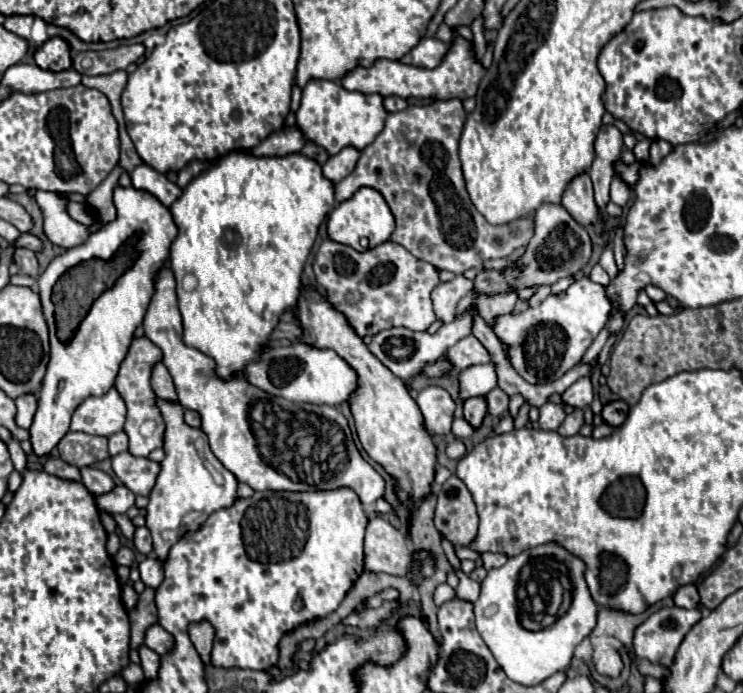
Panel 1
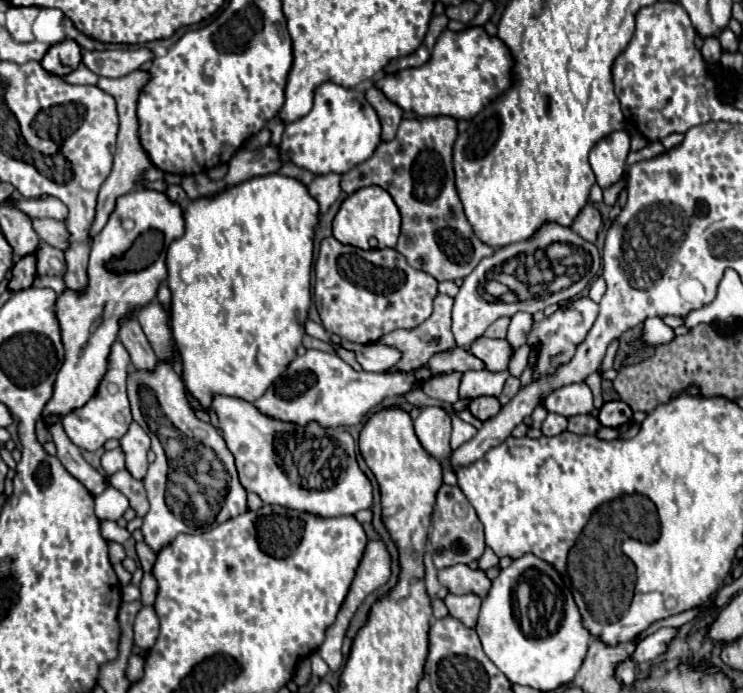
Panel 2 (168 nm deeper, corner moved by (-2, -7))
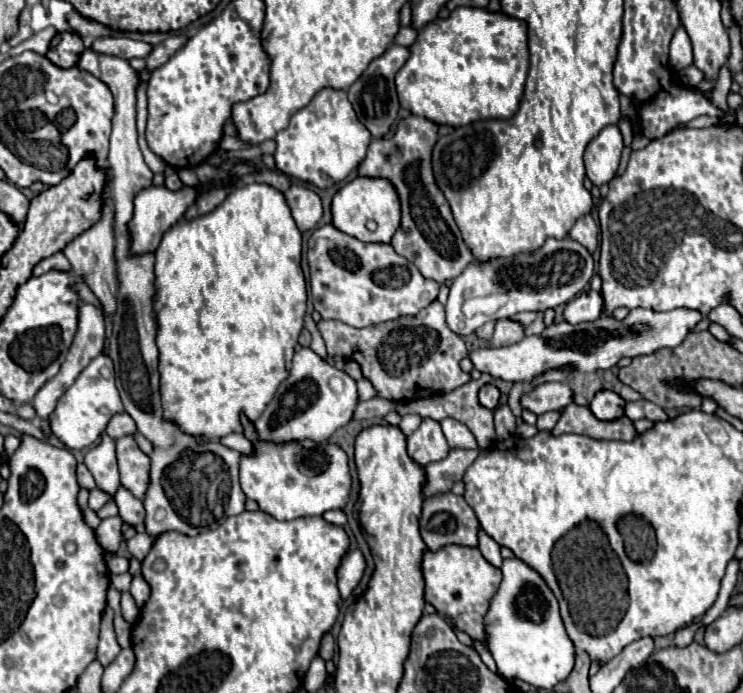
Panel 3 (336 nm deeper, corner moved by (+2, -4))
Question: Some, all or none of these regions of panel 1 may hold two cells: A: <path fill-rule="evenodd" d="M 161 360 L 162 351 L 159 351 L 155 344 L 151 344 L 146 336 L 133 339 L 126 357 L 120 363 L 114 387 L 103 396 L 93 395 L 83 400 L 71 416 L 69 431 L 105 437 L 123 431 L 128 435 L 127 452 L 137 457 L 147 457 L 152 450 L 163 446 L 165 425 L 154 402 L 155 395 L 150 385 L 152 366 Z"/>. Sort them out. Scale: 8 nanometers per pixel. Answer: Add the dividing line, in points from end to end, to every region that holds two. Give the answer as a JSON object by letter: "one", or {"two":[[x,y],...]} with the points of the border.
{"A":{"two":[[114,387],[121,396],[126,409],[123,431]]}}

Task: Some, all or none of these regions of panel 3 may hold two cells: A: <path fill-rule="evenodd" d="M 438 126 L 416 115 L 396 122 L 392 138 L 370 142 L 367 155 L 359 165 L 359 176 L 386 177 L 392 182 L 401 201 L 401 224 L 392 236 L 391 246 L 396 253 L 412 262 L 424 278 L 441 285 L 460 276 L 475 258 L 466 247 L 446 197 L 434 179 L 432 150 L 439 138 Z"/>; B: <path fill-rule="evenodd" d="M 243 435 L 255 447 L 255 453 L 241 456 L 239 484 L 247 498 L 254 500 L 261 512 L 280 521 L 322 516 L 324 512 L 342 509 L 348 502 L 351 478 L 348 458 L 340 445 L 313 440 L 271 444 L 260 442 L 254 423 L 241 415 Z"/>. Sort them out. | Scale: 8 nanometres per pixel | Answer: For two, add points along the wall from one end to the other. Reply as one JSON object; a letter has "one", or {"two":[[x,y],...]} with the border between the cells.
{"A":"one","B":"one"}

